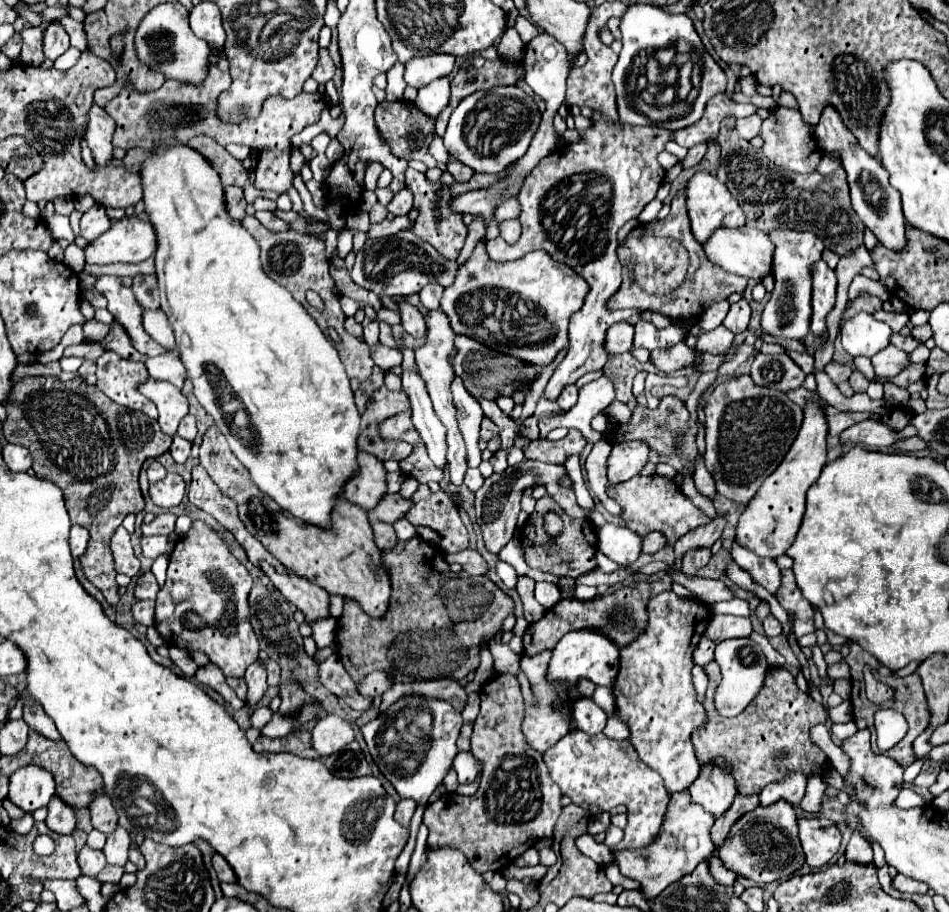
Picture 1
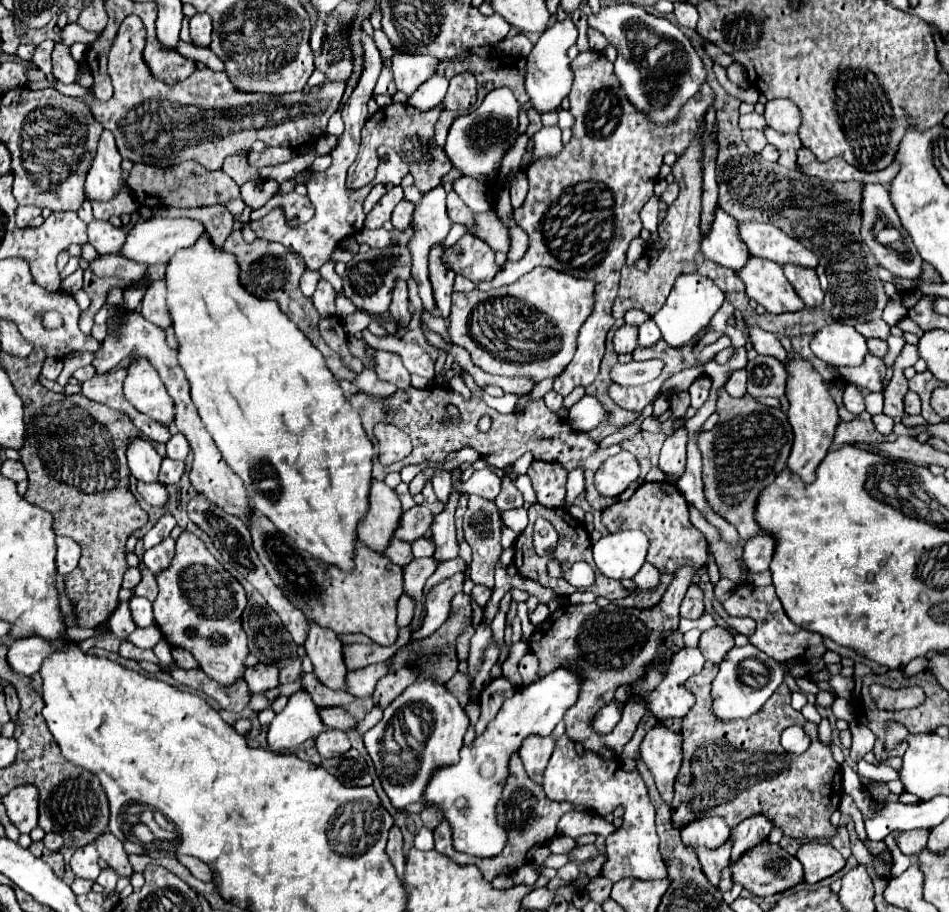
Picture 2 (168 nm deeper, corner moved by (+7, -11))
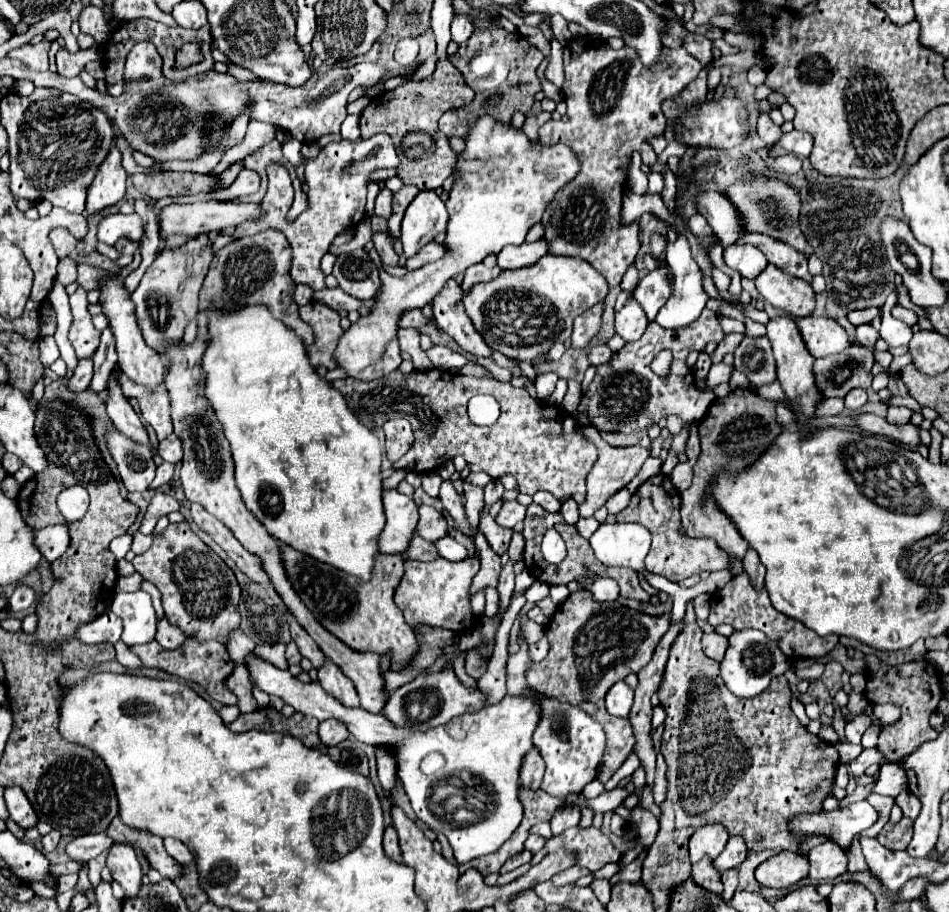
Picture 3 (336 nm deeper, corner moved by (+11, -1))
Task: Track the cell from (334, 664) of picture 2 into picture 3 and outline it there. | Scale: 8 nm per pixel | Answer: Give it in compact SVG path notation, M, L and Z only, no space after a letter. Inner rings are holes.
M326 660L326 666L322 666L318 670L318 684L332 694L334 698L338 698L344 706L350 708L358 708L358 694L354 690L354 684L350 680L346 680L346 676L342 672L338 672L338 666L334 666L330 660Z

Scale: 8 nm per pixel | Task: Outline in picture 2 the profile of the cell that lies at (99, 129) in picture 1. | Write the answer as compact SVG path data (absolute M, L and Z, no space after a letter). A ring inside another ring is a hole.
M104 130L98 140L98 148L90 164L90 170L86 174L88 200L110 200L118 194L120 186L124 184L120 162L122 156L118 154L114 136L110 130Z

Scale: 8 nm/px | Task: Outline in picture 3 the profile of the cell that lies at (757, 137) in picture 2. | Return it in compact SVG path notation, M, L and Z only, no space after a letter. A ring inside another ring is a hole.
M766 112L760 114L760 118L758 118L758 136L760 136L760 140L764 144L770 144L770 146L772 144L778 144L778 140L782 138L780 126L776 126Z

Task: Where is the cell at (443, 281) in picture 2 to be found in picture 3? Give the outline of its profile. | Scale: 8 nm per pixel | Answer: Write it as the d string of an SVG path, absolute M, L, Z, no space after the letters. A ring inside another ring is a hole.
M456 282L452 286L444 286L444 290L438 294L438 298L434 298L432 306L434 306L436 324L448 336L452 336L464 352L482 356L482 358L492 356L494 350L490 350L490 346L486 346L484 338L478 334L478 330L474 330L474 324L470 322L468 314L464 312L462 288Z

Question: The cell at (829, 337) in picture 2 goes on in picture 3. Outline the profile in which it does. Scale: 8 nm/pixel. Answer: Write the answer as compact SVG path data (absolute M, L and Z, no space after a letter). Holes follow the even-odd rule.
M802 318L798 320L802 340L814 358L828 354L840 354L850 346L846 330L832 318Z

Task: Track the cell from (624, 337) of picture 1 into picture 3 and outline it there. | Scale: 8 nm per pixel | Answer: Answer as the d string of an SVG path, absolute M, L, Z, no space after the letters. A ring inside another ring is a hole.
M630 296L624 304L624 308L620 312L616 312L616 332L626 340L626 342L634 342L638 340L644 330L648 328L650 320L646 318L646 312L642 310L640 302Z

